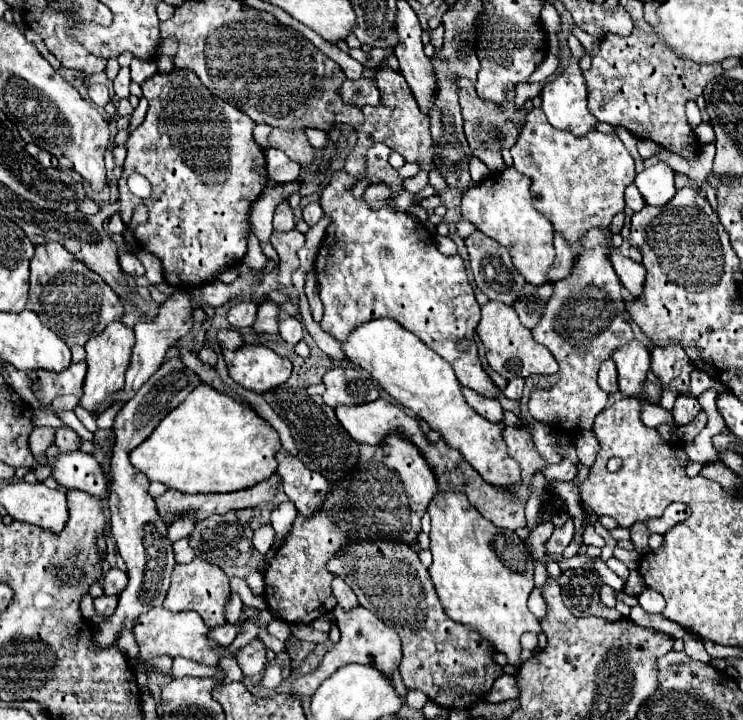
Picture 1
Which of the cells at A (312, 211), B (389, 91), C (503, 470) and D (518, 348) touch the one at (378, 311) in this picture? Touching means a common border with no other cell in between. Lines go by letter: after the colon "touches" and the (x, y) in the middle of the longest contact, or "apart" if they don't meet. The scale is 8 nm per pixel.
A: touches (320, 206)
B: touches (365, 159)
C: touches (414, 335)
D: touches (479, 318)

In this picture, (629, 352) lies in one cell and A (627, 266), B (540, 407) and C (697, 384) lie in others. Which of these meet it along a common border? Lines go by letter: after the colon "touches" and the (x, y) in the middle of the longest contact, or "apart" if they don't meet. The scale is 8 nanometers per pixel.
A: apart
B: touches (620, 346)
C: apart

